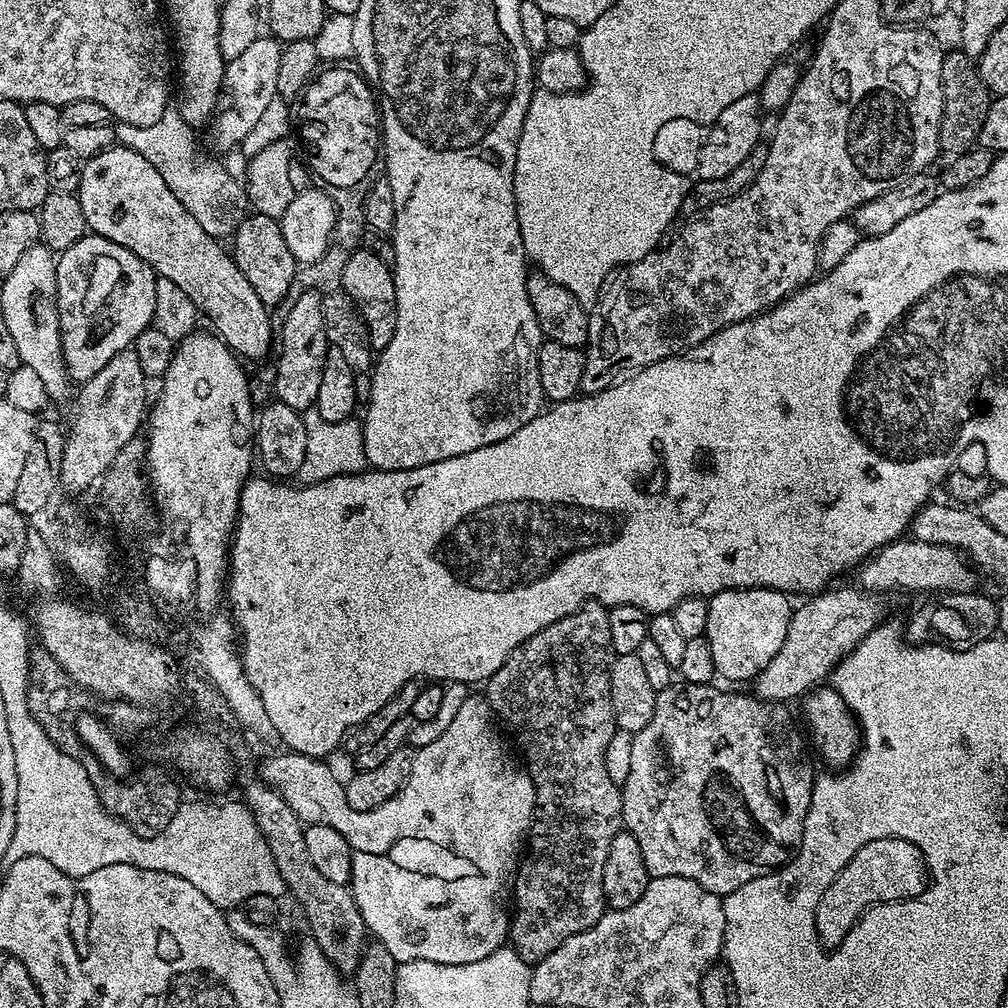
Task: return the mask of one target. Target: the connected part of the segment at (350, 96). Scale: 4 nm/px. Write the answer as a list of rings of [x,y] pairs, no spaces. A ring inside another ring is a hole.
[[[328,66],[313,79],[304,89],[304,121],[300,124],[302,148],[308,151],[308,164],[311,171],[320,172],[324,179],[333,184],[352,184],[353,180],[360,179],[364,170],[382,152],[382,121],[378,107],[378,96],[371,84],[364,79],[359,71],[344,68],[348,66]]]

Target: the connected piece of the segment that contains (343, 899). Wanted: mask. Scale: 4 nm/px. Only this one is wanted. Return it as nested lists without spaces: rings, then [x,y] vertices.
[[[253,778],[244,788],[243,803],[254,814],[258,822],[258,830],[262,830],[262,838],[266,838],[266,846],[270,846],[270,854],[274,857],[274,866],[278,866],[278,874],[282,874],[285,889],[300,903],[304,916],[308,919],[311,939],[322,950],[329,962],[341,974],[355,973],[360,965],[360,955],[366,947],[366,929],[364,919],[352,897],[348,884],[330,882],[330,878],[322,878],[322,873],[314,867],[310,853],[306,847],[305,824],[298,814],[286,806],[286,798],[278,794],[259,778]]]

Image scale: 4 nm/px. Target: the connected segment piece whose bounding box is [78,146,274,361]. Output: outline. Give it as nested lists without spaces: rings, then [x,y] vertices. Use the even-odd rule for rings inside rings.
[[[113,146],[83,161],[78,195],[89,229],[110,242],[118,242],[118,246],[130,250],[142,263],[150,265],[157,277],[177,285],[193,302],[197,313],[212,323],[211,331],[223,340],[231,352],[248,361],[260,360],[271,348],[273,351],[274,324],[272,328],[272,320],[268,317],[269,305],[254,294],[250,282],[246,282],[246,274],[238,270],[236,261],[232,259],[231,251],[225,245],[223,248],[217,237],[202,230],[198,218],[194,218],[194,214],[190,214],[190,210],[174,198],[174,190],[166,186],[166,178],[162,178],[162,174],[158,174],[158,170],[154,170],[142,154],[132,148]]]

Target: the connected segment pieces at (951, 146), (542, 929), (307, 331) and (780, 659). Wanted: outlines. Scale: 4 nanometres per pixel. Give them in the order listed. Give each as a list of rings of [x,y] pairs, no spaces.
[[[959,50],[945,51],[942,58],[942,126],[940,127],[940,151],[955,158],[977,147],[982,122],[993,102],[993,95],[982,82],[978,64],[971,56]]]
[[[589,602],[582,605],[577,612],[571,612],[566,618],[538,630],[526,642],[522,642],[508,655],[506,662],[498,666],[498,670],[486,681],[486,699],[493,713],[501,721],[505,720],[512,728],[520,731],[520,748],[524,751],[523,763],[532,779],[536,791],[536,814],[532,817],[530,829],[530,843],[526,848],[526,855],[521,859],[514,872],[514,911],[510,916],[510,944],[516,953],[530,966],[535,966],[542,958],[549,956],[566,938],[574,938],[574,934],[584,932],[590,926],[597,924],[604,916],[606,905],[602,890],[602,870],[606,866],[606,854],[610,850],[610,842],[622,830],[622,795],[621,785],[610,782],[610,774],[606,774],[606,745],[616,733],[616,719],[610,702],[610,666],[614,659],[612,643],[610,642],[610,618],[608,608],[603,604]]]
[[[300,292],[297,300],[291,301],[292,309],[284,320],[284,325],[278,328],[278,352],[280,357],[276,360],[276,393],[275,399],[281,400],[286,406],[290,406],[295,412],[303,413],[311,409],[318,398],[318,386],[322,383],[322,366],[326,362],[326,354],[330,347],[326,326],[323,322],[323,295],[319,292]]]
[[[829,587],[827,590],[817,592],[804,605],[797,607],[790,618],[790,626],[786,630],[786,642],[782,642],[782,650],[774,654],[774,658],[767,663],[766,668],[756,675],[754,681],[754,694],[760,700],[774,700],[777,702],[789,702],[797,696],[803,697],[809,690],[817,687],[820,680],[829,675],[836,667],[837,662],[848,653],[854,651],[858,642],[870,634],[885,619],[884,604],[879,595],[865,592],[859,587],[836,588]]]

